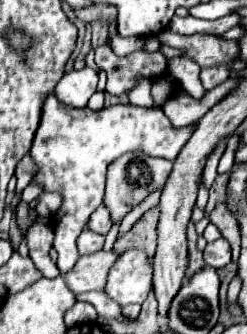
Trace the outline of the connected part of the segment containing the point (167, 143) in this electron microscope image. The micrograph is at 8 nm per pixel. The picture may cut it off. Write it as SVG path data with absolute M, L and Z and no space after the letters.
M55 95L47 97L43 103L43 115L39 129L33 139L33 147L29 155L37 165L37 173L33 175L35 185L41 185L43 191L53 191L63 197L61 207L53 215L53 247L59 253L57 267L61 275L65 275L79 259L75 239L85 229L89 213L93 213L103 203L105 191L105 175L107 167L125 153L141 151L147 157L163 157L173 161L185 141L193 135L197 123L185 127L173 127L169 117L161 107L137 107L137 105L113 105L101 111L73 109L57 101Z

